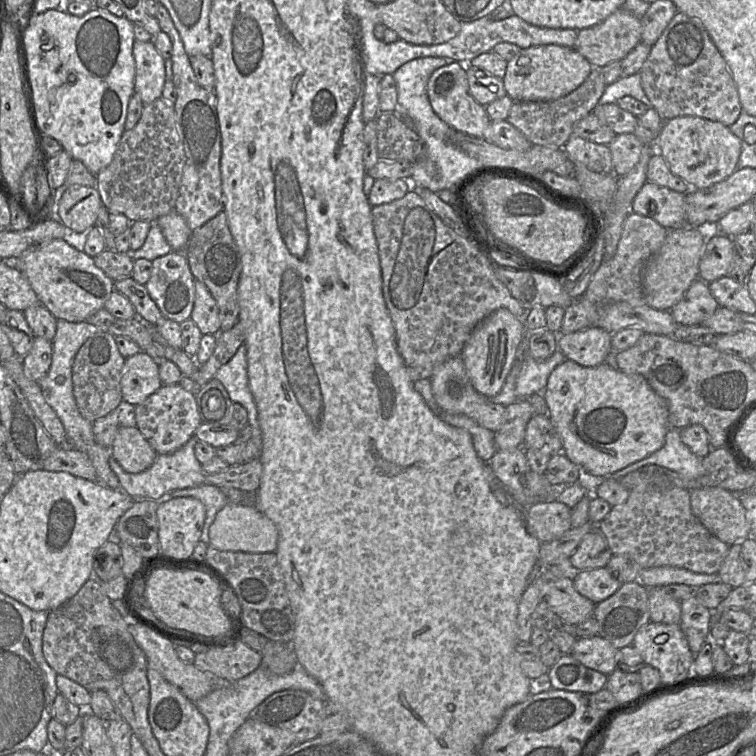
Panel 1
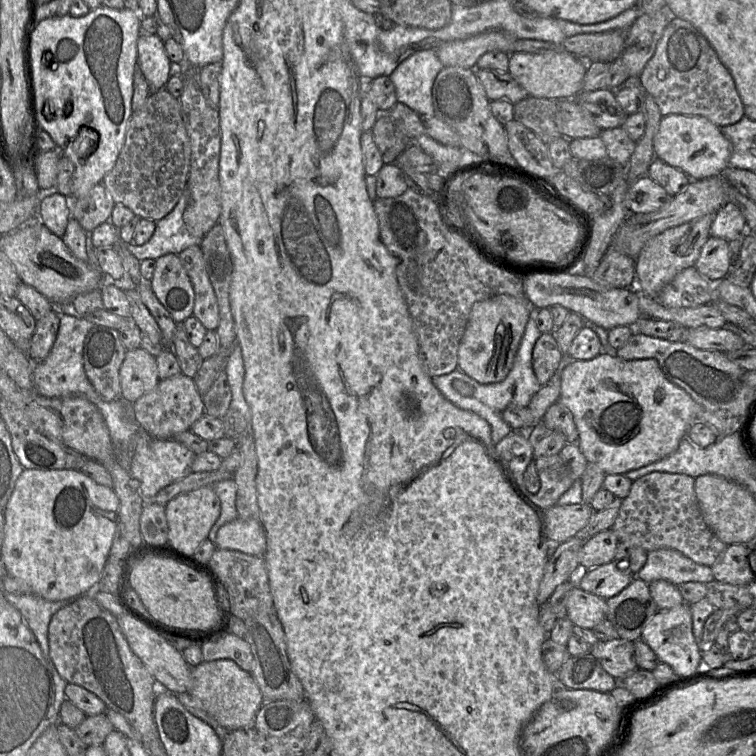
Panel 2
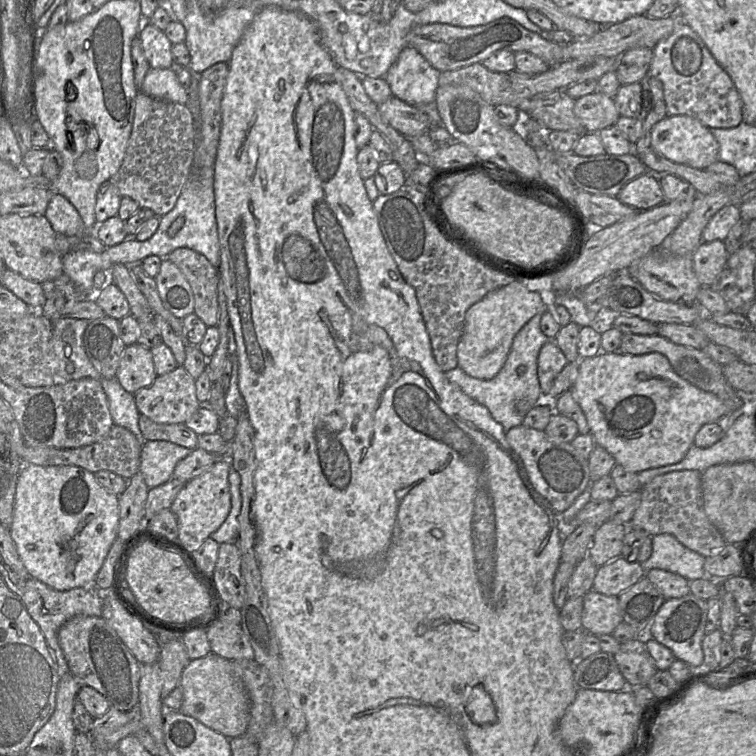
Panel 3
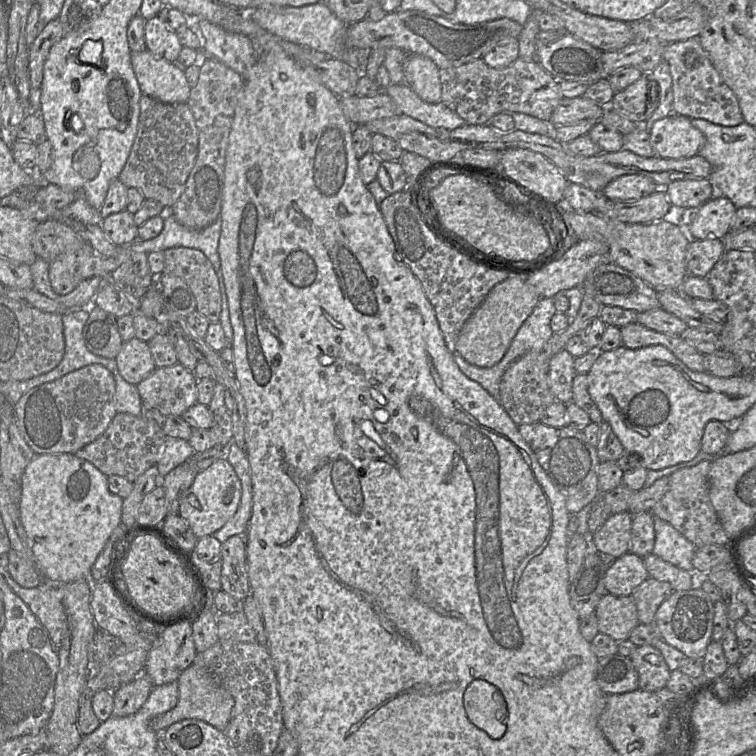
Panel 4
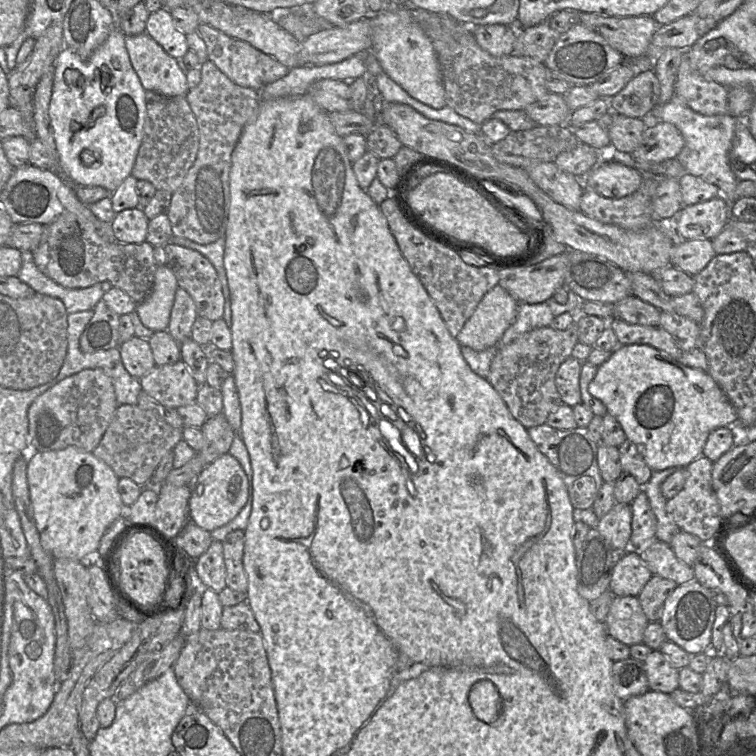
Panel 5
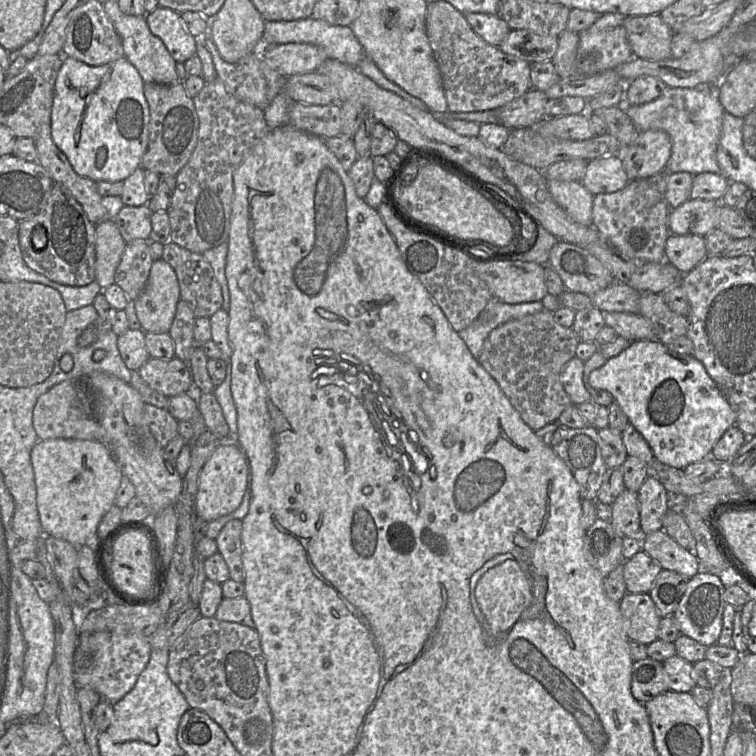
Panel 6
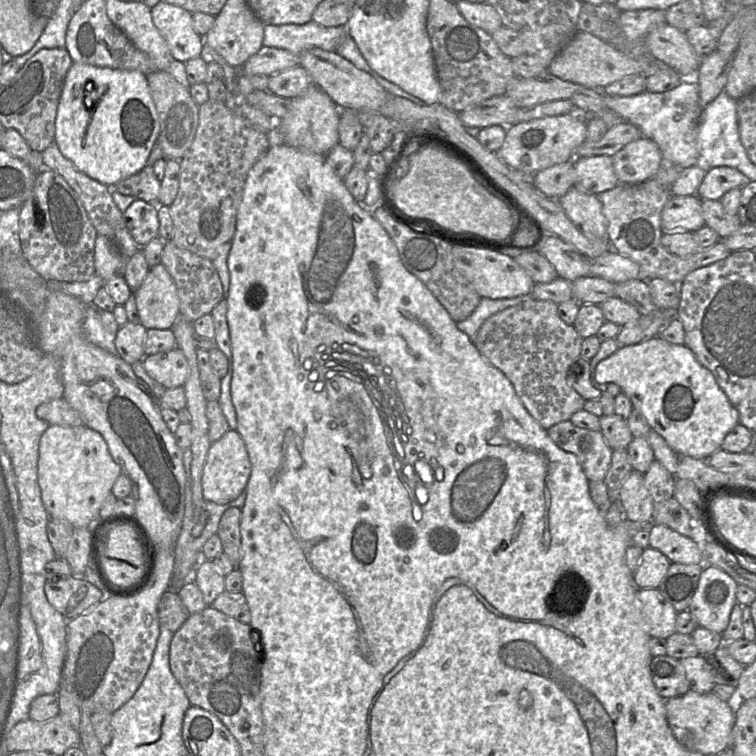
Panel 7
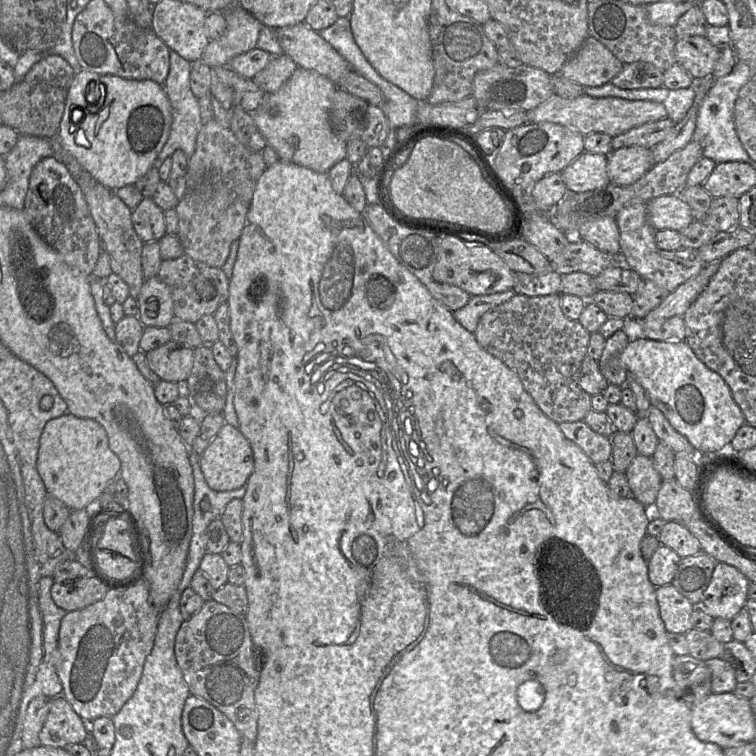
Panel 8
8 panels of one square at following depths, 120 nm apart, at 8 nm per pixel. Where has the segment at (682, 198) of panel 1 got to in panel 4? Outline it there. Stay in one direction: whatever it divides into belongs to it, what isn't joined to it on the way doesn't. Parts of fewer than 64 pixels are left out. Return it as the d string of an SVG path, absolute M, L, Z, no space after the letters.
M621 175L609 182L602 193L612 201L629 201L646 197L659 187L656 183L644 175Z

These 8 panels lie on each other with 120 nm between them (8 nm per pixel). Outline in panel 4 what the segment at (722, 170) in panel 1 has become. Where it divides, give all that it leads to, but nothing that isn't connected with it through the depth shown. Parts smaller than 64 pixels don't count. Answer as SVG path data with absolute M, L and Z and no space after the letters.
M670 114L653 123L649 141L656 157L685 159L698 155L704 136L692 125L690 118Z

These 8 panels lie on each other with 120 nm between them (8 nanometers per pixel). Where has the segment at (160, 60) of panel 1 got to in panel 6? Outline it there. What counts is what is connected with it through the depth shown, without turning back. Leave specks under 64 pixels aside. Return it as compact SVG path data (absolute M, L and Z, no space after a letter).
M158 6L145 17L152 34L162 40L176 62L184 64L196 55L200 40L187 31L179 13Z

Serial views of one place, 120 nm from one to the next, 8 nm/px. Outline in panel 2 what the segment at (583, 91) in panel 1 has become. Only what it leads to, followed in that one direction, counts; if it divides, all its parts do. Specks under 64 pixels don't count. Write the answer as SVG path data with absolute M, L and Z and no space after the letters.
M527 97L514 104L514 119L533 131L545 144L561 137L555 117L559 100Z

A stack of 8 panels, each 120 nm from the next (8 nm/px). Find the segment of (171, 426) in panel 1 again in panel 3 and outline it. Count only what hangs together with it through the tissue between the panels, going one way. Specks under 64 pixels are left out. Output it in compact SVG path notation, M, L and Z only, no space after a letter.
M183 366L157 376L152 385L139 389L134 398L139 413L159 424L185 423L202 405L196 397L195 379Z

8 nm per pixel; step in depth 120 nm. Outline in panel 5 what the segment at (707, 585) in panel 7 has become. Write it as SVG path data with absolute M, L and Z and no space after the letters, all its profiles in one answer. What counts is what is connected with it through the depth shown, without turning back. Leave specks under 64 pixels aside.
M696 580L679 585L666 599L659 620L667 641L677 644L692 655L709 651L717 606L713 590L702 586Z

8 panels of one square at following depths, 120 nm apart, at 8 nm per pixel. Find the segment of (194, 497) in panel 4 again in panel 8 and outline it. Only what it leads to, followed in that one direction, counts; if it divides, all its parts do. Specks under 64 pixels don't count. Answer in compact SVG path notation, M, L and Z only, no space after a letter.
M225 423L200 455L200 468L208 486L217 492L236 490L245 485L254 470L252 448L238 428Z

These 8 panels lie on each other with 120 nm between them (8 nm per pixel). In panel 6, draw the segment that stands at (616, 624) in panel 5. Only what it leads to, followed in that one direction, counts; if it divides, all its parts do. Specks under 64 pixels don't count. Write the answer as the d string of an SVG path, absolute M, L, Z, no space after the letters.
M628 593L619 602L630 640L649 645L658 639L661 620L649 593Z

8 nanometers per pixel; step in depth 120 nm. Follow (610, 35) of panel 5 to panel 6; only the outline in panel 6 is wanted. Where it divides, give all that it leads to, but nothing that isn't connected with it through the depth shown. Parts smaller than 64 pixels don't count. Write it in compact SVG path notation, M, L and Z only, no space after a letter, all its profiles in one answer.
M658 14L626 16L627 39L634 57L647 60L667 60L671 57L673 30Z

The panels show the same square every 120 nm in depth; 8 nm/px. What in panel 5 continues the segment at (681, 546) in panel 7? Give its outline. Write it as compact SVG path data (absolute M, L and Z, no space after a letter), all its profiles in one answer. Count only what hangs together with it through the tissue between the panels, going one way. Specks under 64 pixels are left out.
M654 540L642 549L635 549L646 563L653 575L673 580L679 585L695 580L693 566L679 560L671 545Z

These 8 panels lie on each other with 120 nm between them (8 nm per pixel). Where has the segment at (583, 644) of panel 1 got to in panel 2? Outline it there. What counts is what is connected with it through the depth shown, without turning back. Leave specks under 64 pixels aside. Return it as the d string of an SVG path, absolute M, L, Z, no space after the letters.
M620 638L599 641L591 647L589 653L618 681L638 669L634 660L634 642Z

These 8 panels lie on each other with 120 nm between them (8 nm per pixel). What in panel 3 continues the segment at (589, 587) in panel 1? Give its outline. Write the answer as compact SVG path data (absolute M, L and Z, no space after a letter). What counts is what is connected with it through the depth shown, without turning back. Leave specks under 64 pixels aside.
M620 556L597 569L592 590L617 597L645 575L641 563Z

